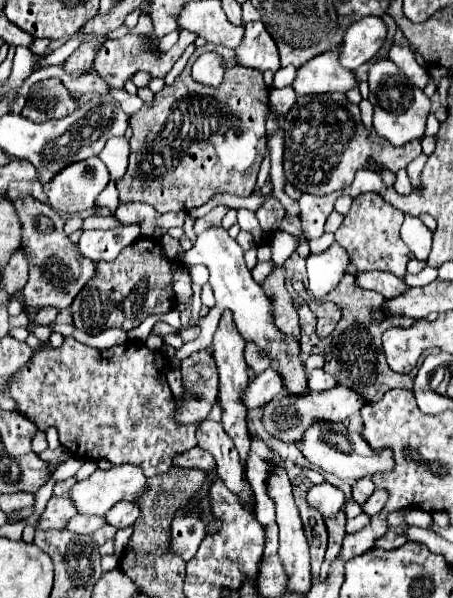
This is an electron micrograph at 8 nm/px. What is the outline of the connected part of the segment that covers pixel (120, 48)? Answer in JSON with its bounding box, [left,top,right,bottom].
[93,30,197,88]

